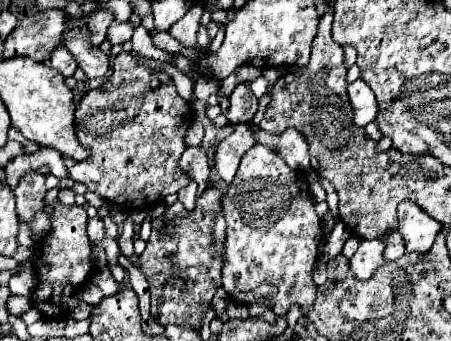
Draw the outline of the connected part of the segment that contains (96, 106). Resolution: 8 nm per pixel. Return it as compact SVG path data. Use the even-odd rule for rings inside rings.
M121 52L113 60L111 78L101 88L83 96L75 110L75 136L83 148L89 148L91 156L83 162L63 156L63 162L71 180L85 184L89 192L99 194L109 204L143 208L189 184L177 160L187 148L183 138L193 122L193 118L189 118L191 106L179 98L171 82L165 82L165 74L161 74L163 86L155 90L151 88L151 78L153 74L147 68L139 68L131 54ZM167 96L175 96L175 116L165 118Z

